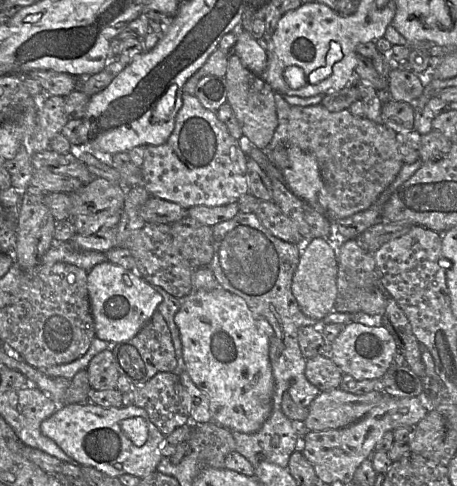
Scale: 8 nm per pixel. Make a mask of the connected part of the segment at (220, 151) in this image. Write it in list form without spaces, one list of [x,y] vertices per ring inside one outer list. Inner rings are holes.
[[[182,95],[182,106],[176,114],[174,129],[164,144],[147,145],[141,166],[143,185],[151,197],[179,204],[185,209],[194,206],[222,206],[237,202],[249,192],[247,175],[247,146],[233,138],[215,111],[209,110],[194,96]]]

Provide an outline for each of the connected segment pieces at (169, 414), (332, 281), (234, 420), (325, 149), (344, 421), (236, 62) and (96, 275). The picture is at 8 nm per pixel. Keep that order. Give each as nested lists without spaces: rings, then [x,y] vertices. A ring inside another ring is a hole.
[[[159,372],[144,384],[133,386],[133,393],[134,405],[147,412],[164,436],[185,424],[196,426],[186,407],[186,391],[175,372]]]
[[[302,239],[296,244],[300,250],[297,269],[292,281],[292,293],[303,313],[313,319],[321,320],[334,310],[337,297],[338,260],[334,249],[325,239]]]
[[[223,287],[193,290],[179,300],[181,306],[174,320],[179,329],[186,371],[194,384],[207,396],[212,420],[231,431],[257,432],[273,409],[275,383],[269,360],[272,327],[266,319],[253,313],[242,297]]]
[[[323,105],[291,106],[289,144],[313,155],[319,164],[323,187],[319,203],[331,220],[343,219],[368,209],[393,183],[405,164],[396,140],[397,132],[384,123],[355,117],[348,109],[332,112]]]
[[[340,388],[320,391],[308,407],[304,425],[309,431],[346,427],[366,416],[383,396],[381,390],[362,395],[348,393]]]
[[[237,54],[228,58],[224,78],[227,82],[227,102],[236,115],[246,141],[248,140],[251,146],[265,149],[271,142],[279,124],[274,98],[275,91],[261,76],[246,68]]]
[[[109,261],[101,262],[88,271],[87,287],[96,337],[107,342],[120,343],[133,338],[163,300],[144,278]]]

